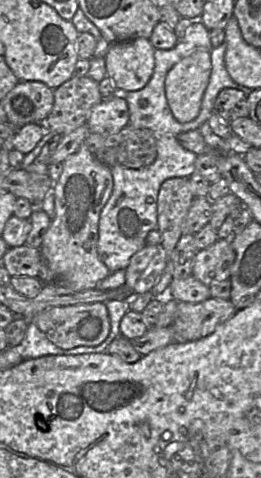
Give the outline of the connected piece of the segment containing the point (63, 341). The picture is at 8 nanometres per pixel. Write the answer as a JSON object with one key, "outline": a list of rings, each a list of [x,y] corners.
{"outline":[[[104,302],[55,306],[45,309],[28,321],[34,322],[52,343],[64,350],[79,346],[98,346],[106,340],[111,328]]]}

